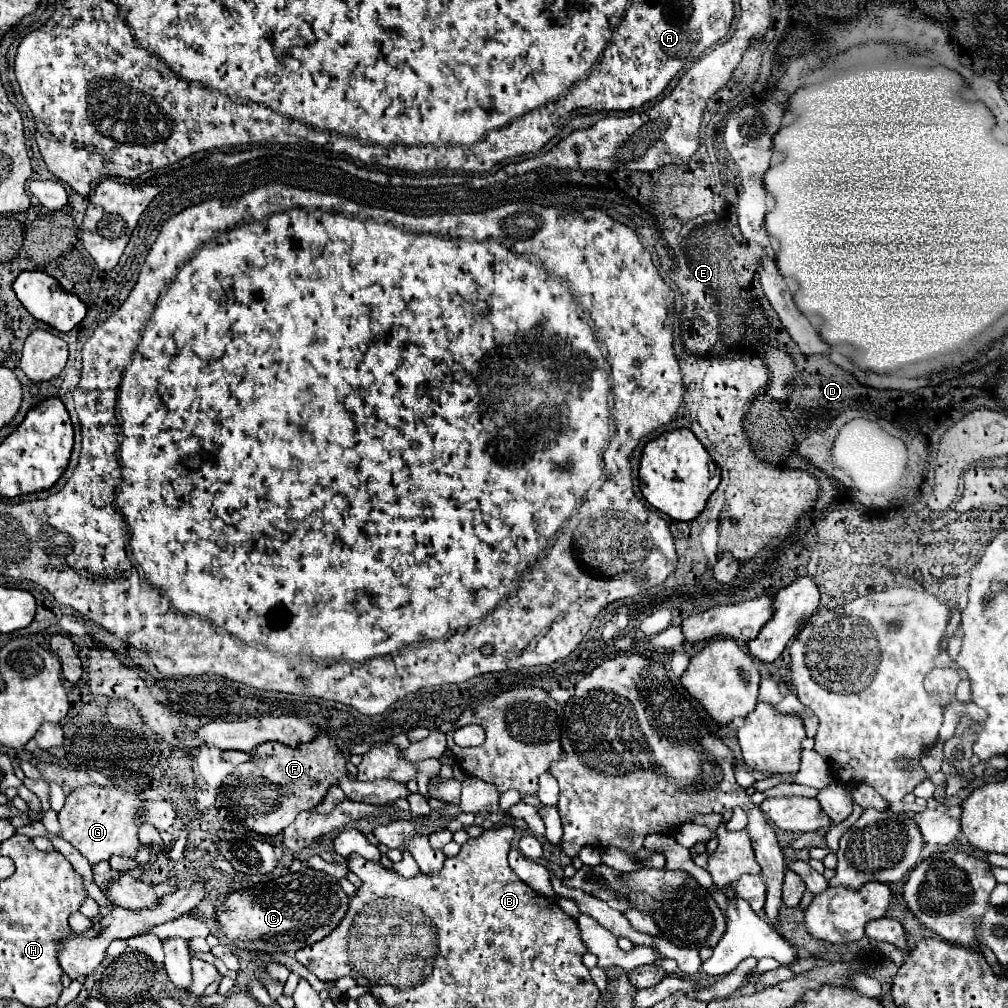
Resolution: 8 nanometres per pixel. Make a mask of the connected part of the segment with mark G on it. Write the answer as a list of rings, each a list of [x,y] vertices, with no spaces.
[[[113,775],[111,783],[105,787],[83,785],[73,789],[59,811],[59,835],[69,841],[91,865],[111,859],[113,855],[133,859],[141,847],[139,825],[141,819],[147,817],[145,799],[141,799],[143,791],[145,787],[135,777],[125,775]]]

